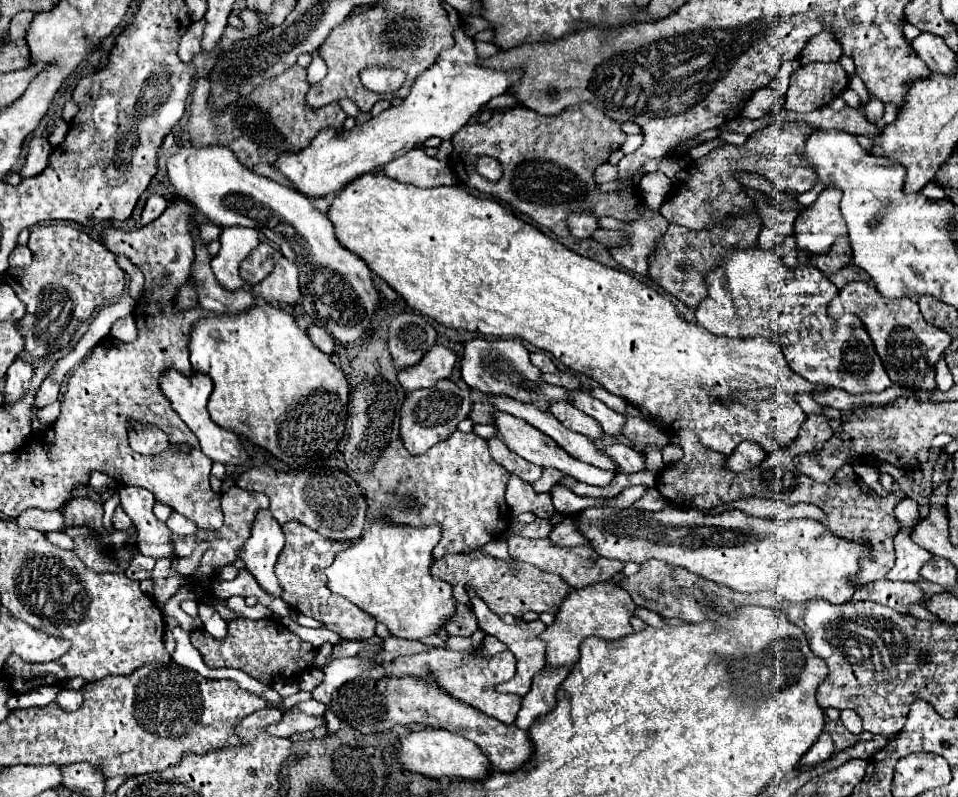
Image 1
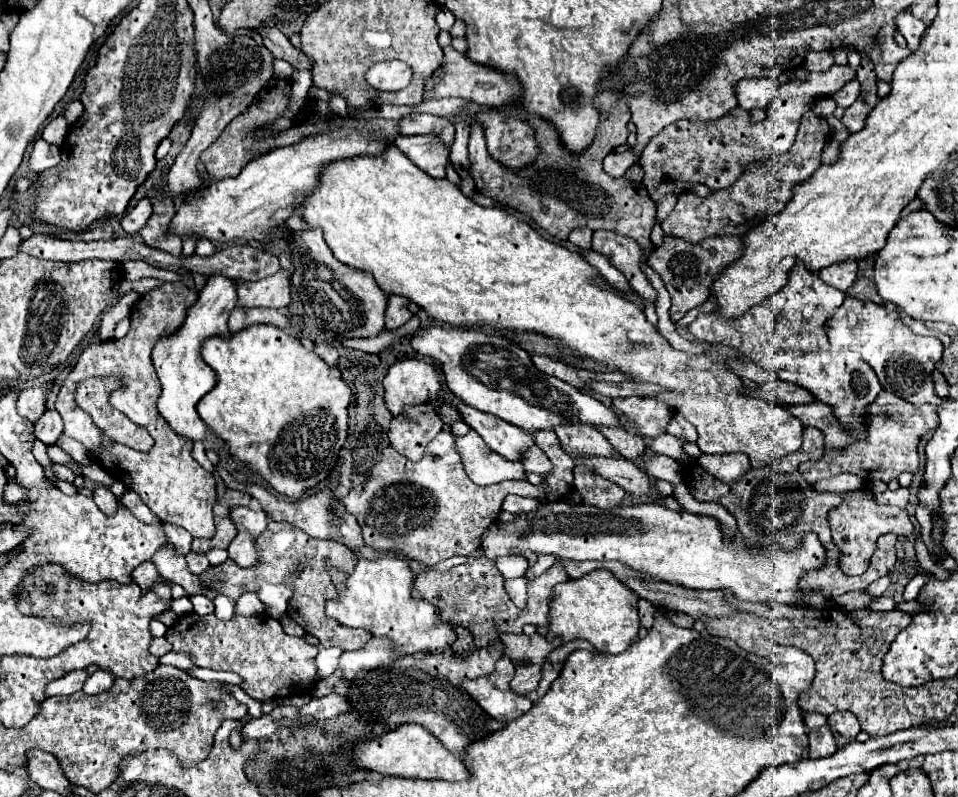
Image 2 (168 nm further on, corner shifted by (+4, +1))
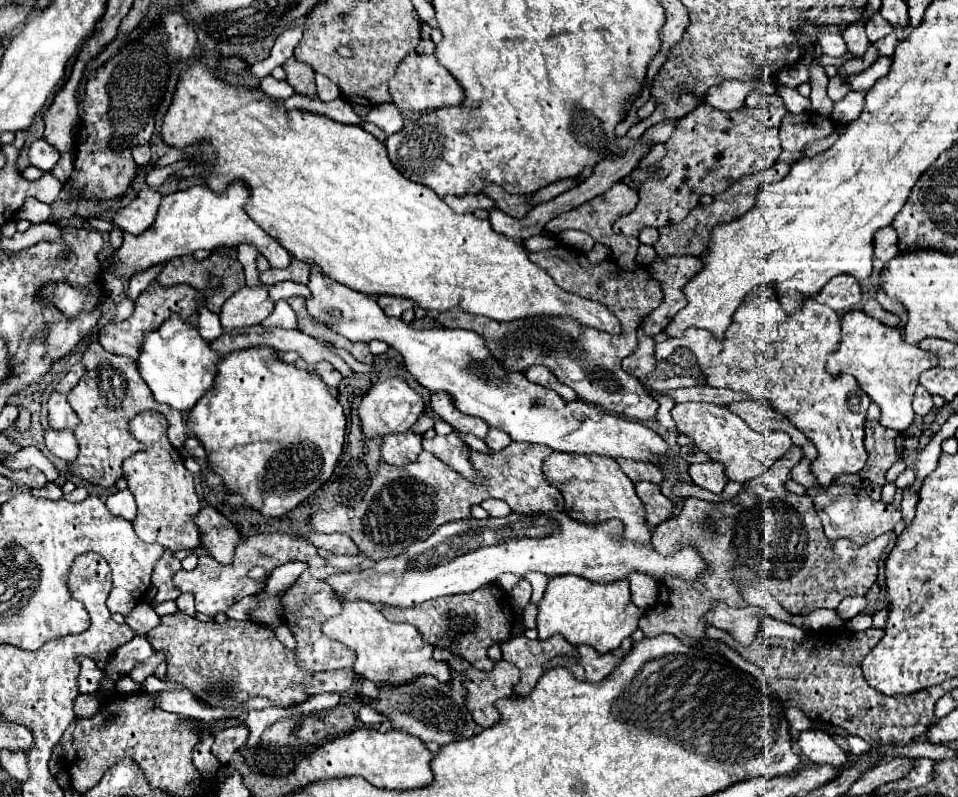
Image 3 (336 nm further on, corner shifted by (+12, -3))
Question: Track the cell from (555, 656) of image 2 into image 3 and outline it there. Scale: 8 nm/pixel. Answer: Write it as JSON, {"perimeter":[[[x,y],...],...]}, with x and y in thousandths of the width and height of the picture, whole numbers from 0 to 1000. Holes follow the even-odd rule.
{"perimeter":[[[603,811],[605,818],[605,828],[597,828],[597,826],[578,826],[570,833],[570,838],[578,838],[578,836],[591,836],[603,853],[608,856],[626,856],[628,851],[633,851],[647,831],[645,823],[641,823],[639,818],[635,821],[626,821],[622,818],[618,811]]]}

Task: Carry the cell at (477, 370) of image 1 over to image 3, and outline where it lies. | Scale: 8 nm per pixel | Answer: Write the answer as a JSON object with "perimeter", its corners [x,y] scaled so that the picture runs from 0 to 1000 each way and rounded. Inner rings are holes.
{"perimeter":[[[330,334],[326,336],[322,361],[326,374],[319,376],[319,386],[332,404],[340,407],[344,414],[357,419],[365,429],[399,427],[413,437],[424,452],[424,464],[445,489],[470,492],[480,517],[499,522],[509,529],[509,535],[526,540],[537,555],[570,557],[580,567],[593,570],[674,577],[687,587],[695,587],[699,580],[699,562],[683,540],[668,529],[639,522],[608,502],[591,504],[580,492],[551,479],[547,469],[528,467],[524,457],[514,449],[511,439],[505,434],[505,427],[497,417],[468,412],[432,414],[418,399],[405,399],[386,371],[344,351]]]}

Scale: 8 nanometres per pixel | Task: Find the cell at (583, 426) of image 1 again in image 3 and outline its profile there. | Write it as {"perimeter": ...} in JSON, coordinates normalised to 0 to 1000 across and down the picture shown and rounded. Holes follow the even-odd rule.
{"perimeter":[[[578,567],[578,572],[568,580],[566,592],[570,597],[570,605],[578,607],[578,612],[582,612],[589,622],[591,645],[597,652],[608,652],[608,657],[628,657],[628,652],[645,650],[649,652],[649,657],[653,657],[653,678],[678,683],[681,665],[676,665],[674,660],[674,642],[668,625],[664,622],[662,605],[647,590],[643,577],[633,572]]]}

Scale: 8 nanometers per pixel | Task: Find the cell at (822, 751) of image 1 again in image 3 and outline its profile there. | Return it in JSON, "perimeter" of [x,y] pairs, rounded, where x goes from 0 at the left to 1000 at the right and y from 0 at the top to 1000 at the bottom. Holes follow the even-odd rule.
{"perimeter":[[[858,916],[835,918],[833,939],[850,959],[883,959],[883,954],[887,954],[885,946],[868,928],[868,923]]]}

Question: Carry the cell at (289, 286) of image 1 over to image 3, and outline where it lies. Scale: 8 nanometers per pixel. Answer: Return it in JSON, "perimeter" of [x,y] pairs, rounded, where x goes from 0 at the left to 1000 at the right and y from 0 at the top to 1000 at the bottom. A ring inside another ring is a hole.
{"perimeter":[[[253,359],[244,371],[240,371],[230,391],[230,404],[234,417],[244,417],[248,412],[259,412],[271,407],[286,381],[280,374],[280,361],[259,361]]]}

